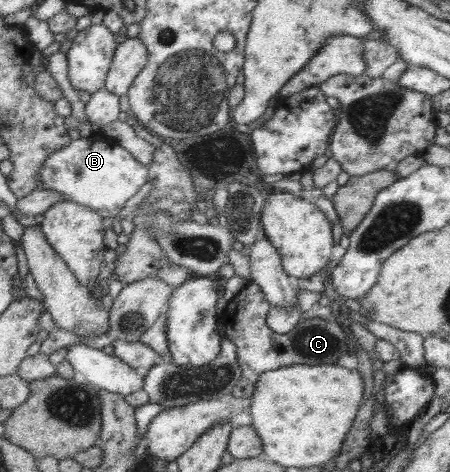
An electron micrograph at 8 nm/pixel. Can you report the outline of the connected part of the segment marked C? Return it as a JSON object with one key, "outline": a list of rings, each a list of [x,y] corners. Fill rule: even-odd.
{"outline":[[[250,280],[219,314],[218,323],[226,329],[225,336],[235,344],[242,371],[239,383],[230,392],[233,396],[251,400],[251,394],[255,392],[263,372],[297,364],[337,365],[343,354],[355,354],[355,345],[357,345],[355,338],[348,336],[346,328],[340,326],[332,318],[326,320],[317,317],[309,318],[295,326],[292,332],[278,334],[266,324],[269,309],[271,309],[271,305],[261,287]]]}

